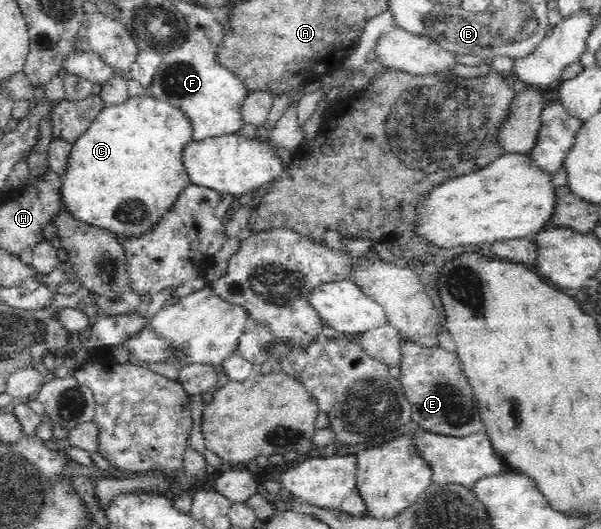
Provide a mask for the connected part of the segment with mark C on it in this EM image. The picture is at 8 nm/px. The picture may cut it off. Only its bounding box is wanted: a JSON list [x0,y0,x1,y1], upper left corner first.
[61,93,195,239]

